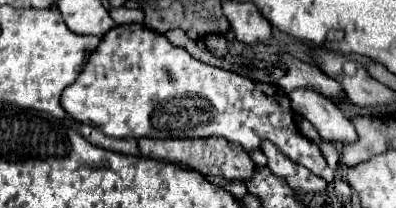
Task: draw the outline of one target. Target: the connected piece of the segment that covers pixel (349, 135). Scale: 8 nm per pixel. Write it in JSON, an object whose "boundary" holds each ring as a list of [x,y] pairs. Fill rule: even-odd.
{"boundary":[[[295,89],[289,93],[291,107],[315,125],[325,143],[355,143],[357,131],[353,123],[341,113],[341,109],[327,97],[309,89]]]}

